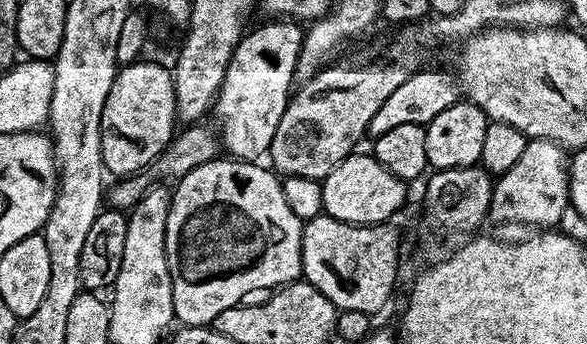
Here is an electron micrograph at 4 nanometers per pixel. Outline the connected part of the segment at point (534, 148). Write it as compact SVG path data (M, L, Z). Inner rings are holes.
M531 139L516 165L497 176L489 218L498 223L531 223L534 229L554 229L568 206L570 164L567 152L547 139Z

